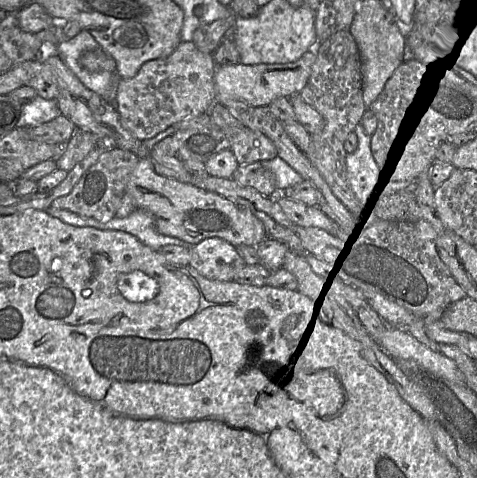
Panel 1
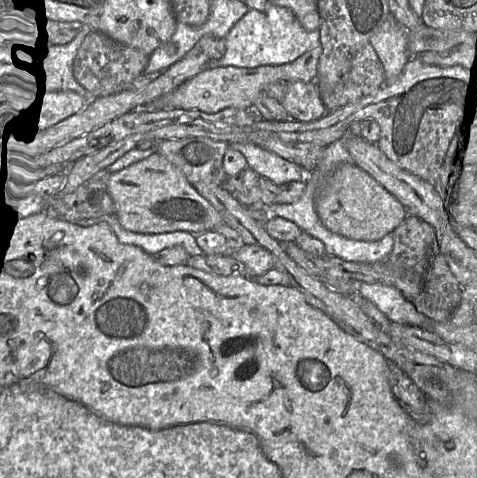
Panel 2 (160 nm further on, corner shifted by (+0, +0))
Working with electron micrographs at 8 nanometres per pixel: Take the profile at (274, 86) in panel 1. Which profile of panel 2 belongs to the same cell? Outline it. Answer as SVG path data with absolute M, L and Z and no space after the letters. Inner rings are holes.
M319 45L296 59L282 65L264 65L256 68L211 65L175 90L160 96L138 110L160 111L174 109L197 109L207 113L216 113L228 108L253 109L256 98L272 82L294 81L311 82L317 78L319 59L322 47Z

